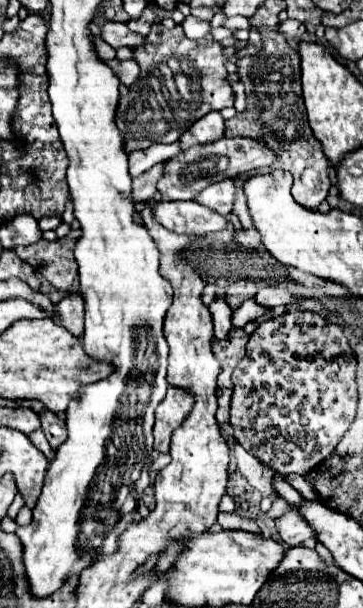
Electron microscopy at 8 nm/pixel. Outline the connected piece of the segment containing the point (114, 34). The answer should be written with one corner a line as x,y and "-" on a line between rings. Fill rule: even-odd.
107,21
101,27
101,31
107,33
107,43
115,49
120,47
137,47
137,45
145,43
143,35
129,31
127,23
121,23
121,21

